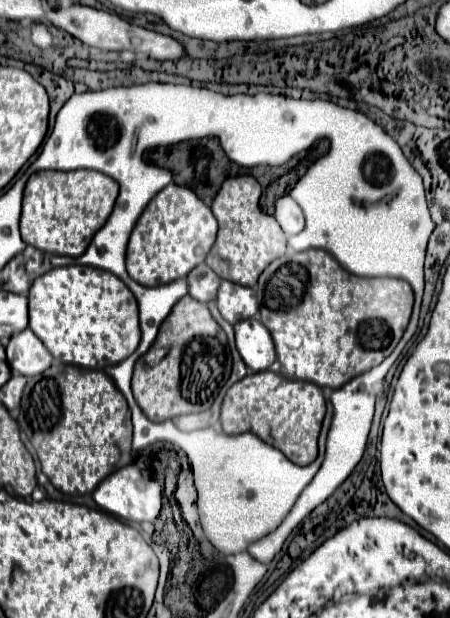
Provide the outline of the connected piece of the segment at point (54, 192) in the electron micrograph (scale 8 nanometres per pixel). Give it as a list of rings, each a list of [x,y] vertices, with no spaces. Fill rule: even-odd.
[[[74,170],[74,172],[36,172],[30,176],[24,202],[20,234],[22,240],[42,252],[78,258],[90,246],[94,234],[108,220],[116,196],[118,182],[96,170]]]

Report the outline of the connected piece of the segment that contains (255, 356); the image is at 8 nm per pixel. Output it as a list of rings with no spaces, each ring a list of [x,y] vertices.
[[[256,318],[242,320],[234,326],[236,348],[252,372],[266,370],[277,359],[275,344],[270,332]]]

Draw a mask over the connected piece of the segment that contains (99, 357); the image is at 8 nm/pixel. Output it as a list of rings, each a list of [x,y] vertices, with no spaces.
[[[64,266],[36,278],[28,294],[30,330],[56,360],[104,370],[126,360],[140,344],[138,302],[128,286],[100,268]]]

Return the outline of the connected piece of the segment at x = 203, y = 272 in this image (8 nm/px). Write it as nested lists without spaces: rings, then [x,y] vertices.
[[[206,264],[196,266],[190,274],[188,274],[188,288],[190,288],[190,296],[200,300],[200,302],[210,302],[216,298],[218,288],[220,288],[220,276],[208,268]]]

